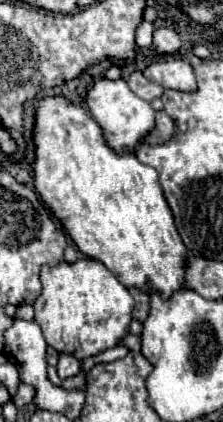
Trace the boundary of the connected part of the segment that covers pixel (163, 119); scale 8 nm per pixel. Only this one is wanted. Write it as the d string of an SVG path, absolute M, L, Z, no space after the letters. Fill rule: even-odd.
M164 110L156 112L156 128L144 138L146 144L164 144L174 136L174 122Z

